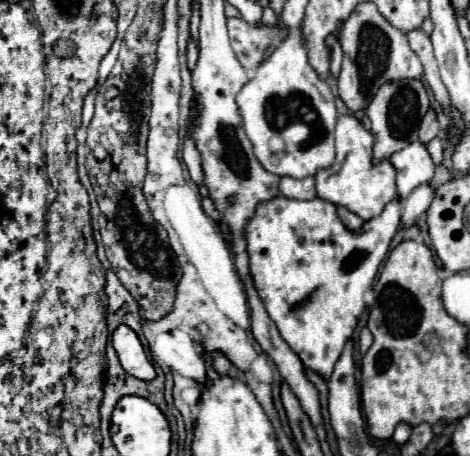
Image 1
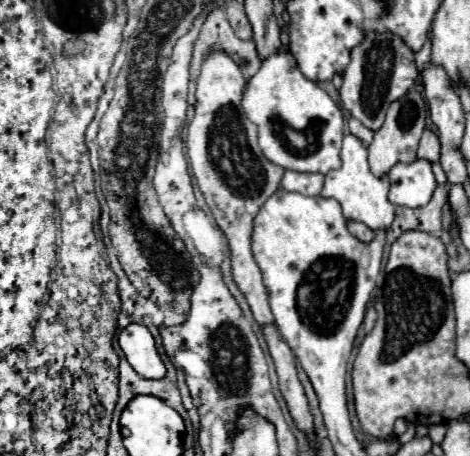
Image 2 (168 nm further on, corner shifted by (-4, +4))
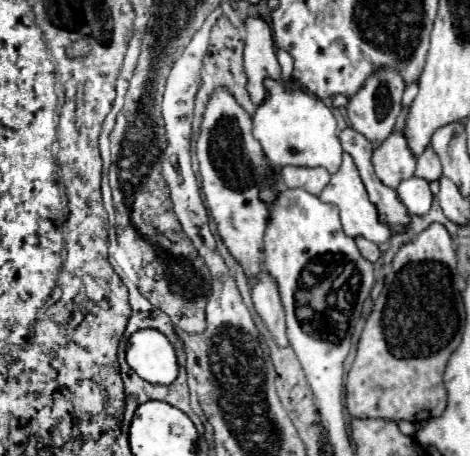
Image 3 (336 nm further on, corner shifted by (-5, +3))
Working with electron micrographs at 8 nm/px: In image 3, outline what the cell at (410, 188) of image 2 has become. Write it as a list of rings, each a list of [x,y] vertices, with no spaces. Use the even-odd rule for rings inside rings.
[[[410,178],[404,180],[398,188],[396,188],[400,200],[404,202],[404,206],[408,208],[410,214],[414,216],[424,216],[430,212],[432,206],[432,192],[430,192],[430,184],[422,178]]]

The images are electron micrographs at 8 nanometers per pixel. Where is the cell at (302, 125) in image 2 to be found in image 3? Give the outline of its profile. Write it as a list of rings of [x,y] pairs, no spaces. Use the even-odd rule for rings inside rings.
[[[266,80],[268,98],[256,108],[252,118],[254,138],[262,144],[262,150],[270,164],[274,166],[322,166],[334,174],[342,164],[342,146],[338,140],[336,118],[332,110],[318,100],[314,94],[308,94],[292,84],[292,92],[284,90],[284,82]]]

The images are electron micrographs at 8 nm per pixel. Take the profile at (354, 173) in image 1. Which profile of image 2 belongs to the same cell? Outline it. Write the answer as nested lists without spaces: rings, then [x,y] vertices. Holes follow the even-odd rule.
[[[345,135],[343,149],[341,149],[343,165],[337,171],[329,171],[325,175],[325,185],[321,195],[333,197],[341,203],[345,219],[355,219],[365,223],[369,229],[387,229],[395,217],[395,205],[387,199],[389,193],[389,177],[377,177],[371,173],[367,163],[367,147],[355,135]]]

